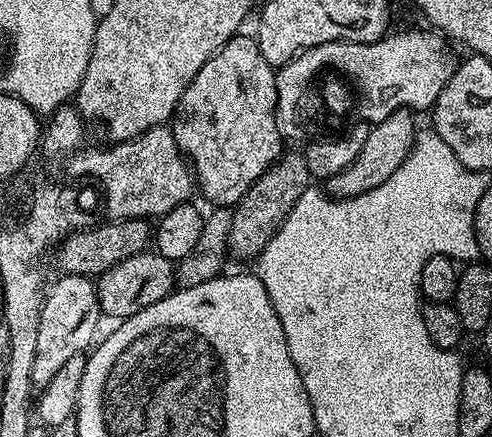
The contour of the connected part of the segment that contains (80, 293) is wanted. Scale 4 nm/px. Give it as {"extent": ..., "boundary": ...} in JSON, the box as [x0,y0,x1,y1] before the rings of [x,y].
{"extent":[31,275,103,390],"boundary":[[[62,275],[60,279],[54,282],[53,289],[51,284],[41,302],[39,339],[35,341],[35,366],[31,366],[31,382],[37,390],[45,388],[68,360],[82,355],[94,343],[97,323],[103,320],[97,285],[90,277]]]}

